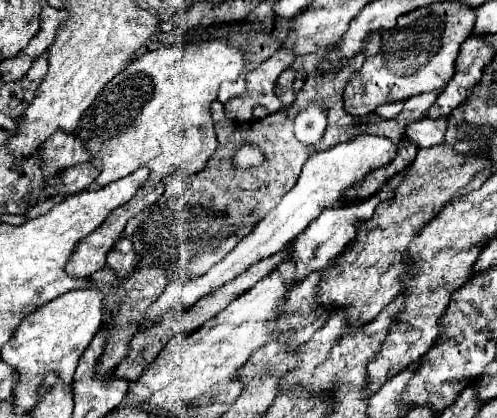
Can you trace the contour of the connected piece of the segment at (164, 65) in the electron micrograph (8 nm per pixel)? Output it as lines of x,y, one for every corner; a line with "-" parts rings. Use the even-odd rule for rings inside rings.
211,38
187,44
185,48
161,46
147,52
103,86
95,102
83,112
79,128
75,130
75,136
83,140
85,150
91,154
89,162
101,170
95,184
107,186
113,180
133,174
141,166
147,166
151,174
137,190
137,196
113,210
101,228
77,244
65,266
69,276
91,276
105,266
105,254
119,240
127,220
151,206
163,194
169,170
181,168
197,174
205,168
217,148
209,106
217,100
219,84
237,80
243,68
245,56
241,50
229,46
229,40

